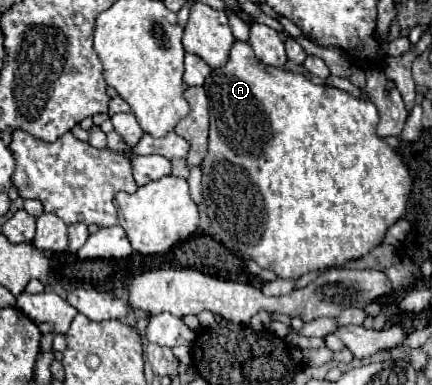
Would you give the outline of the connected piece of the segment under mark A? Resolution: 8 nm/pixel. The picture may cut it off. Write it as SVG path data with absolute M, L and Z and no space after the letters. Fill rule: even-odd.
M239 41L231 49L227 65L211 71L211 75L205 79L203 87L205 87L205 91L209 95L209 103L211 103L209 153L203 159L203 199L207 203L207 215L209 215L209 221L213 227L213 237L217 241L221 241L233 253L253 259L259 267L271 269L281 279L299 279L305 273L327 271L331 267L341 267L347 261L365 257L373 247L377 247L383 241L387 229L405 215L407 199L411 193L411 175L409 175L407 167L403 165L403 161L395 155L395 151L379 135L375 135L379 113L371 101L361 101L361 99L357 99L341 89L329 87L329 85L315 85L299 73L263 65L255 57L249 43L239 43Z

